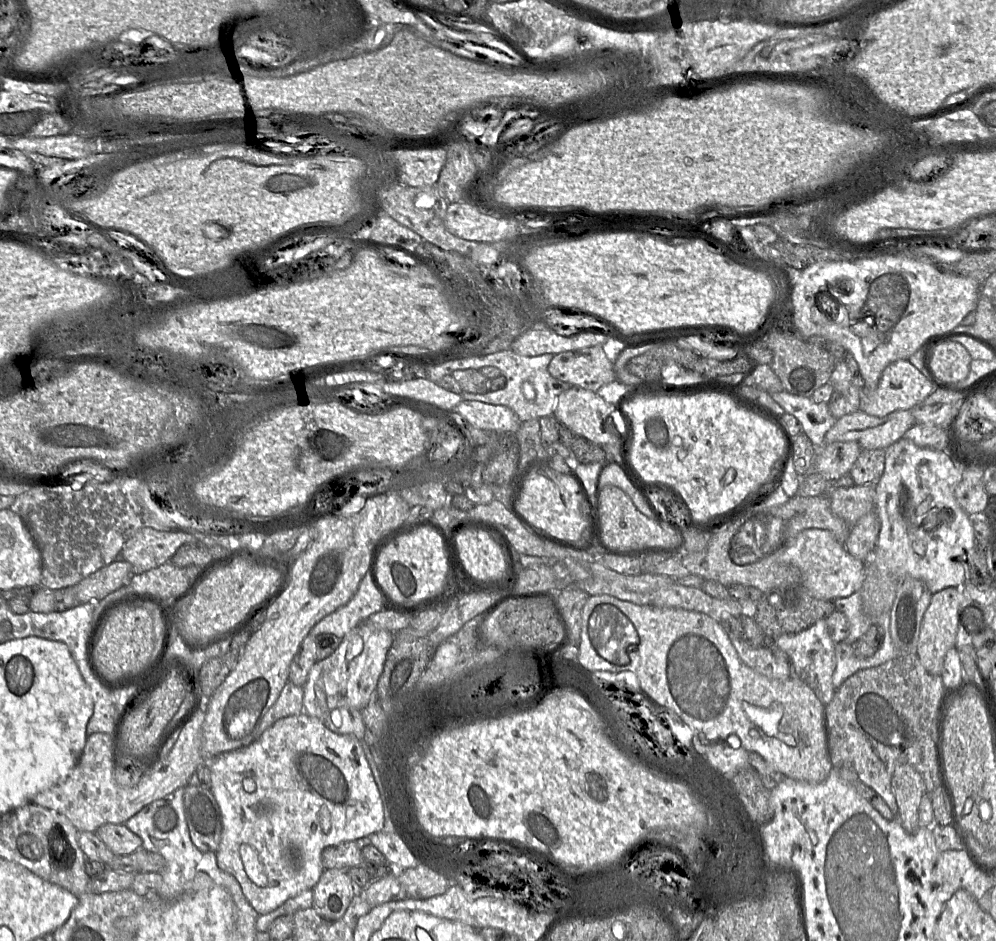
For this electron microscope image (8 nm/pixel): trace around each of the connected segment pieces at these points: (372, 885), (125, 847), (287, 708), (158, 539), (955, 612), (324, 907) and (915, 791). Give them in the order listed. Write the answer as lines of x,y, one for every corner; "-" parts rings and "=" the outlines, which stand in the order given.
393,873
378,880
371,880
367,887
360,891
360,894
371,909
387,902
407,898
397,875
=
104,824
95,833
115,855
130,855
143,848
141,838
124,824
=
288,682
276,703
270,708
258,726
258,737
276,721
304,712
304,689
301,685
=
142,527
124,543
121,558
128,562
136,573
145,572
169,562
176,551
184,544
201,542
208,548
212,559
229,553
212,540
215,534
193,529
161,531
=
953,587
944,588
931,594
929,604
924,613
916,655
928,672
940,676
947,652
959,646
972,646
975,633
963,626
962,610
959,603
967,599
962,591
=
324,869
312,891
313,908
329,921
342,919
356,894
355,886
341,869
=
908,764
895,767
891,779
892,791
898,806
895,820
910,834
919,828
918,810
926,787
921,775

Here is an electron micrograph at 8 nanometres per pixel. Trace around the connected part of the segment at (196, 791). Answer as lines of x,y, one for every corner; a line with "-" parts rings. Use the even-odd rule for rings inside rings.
193,776
183,787
185,818
193,844
203,852
215,852
223,824
219,805
212,792

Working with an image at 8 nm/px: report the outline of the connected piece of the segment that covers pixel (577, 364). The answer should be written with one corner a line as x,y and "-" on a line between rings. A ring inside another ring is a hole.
601,346
585,347
555,354
549,363
548,372
554,378
593,392
597,392
603,385
616,379
614,363
608,359

